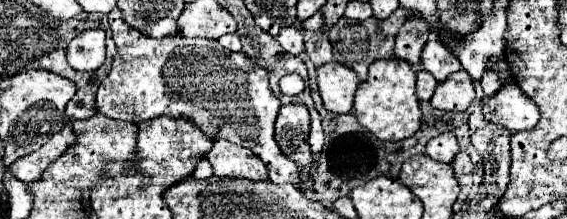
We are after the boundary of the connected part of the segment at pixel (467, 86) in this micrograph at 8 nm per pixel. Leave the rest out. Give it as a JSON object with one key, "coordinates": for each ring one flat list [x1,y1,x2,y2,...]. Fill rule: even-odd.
{"coordinates":[[462,69,452,73,446,81,438,83,430,105,442,111,466,111,476,99,470,75]]}

